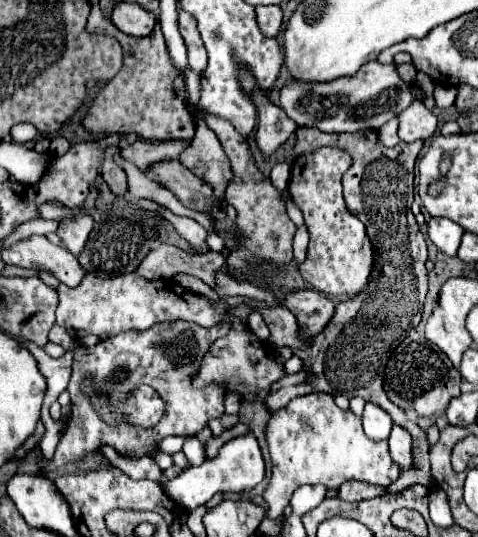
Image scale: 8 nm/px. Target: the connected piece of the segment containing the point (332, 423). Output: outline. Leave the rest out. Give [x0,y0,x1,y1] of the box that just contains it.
[264,393,400,519]

